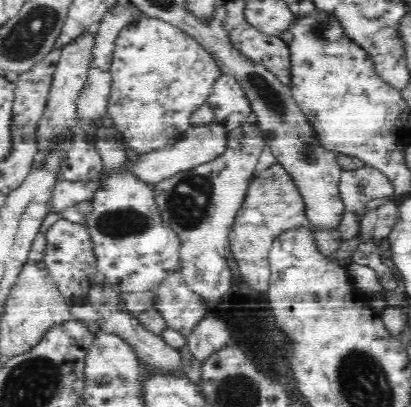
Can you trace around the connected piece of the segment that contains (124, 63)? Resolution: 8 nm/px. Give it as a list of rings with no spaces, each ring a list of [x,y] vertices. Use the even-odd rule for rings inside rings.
[[[141,14],[120,29],[114,40],[115,48],[110,62],[111,93],[107,114],[113,118],[124,142],[137,153],[153,151],[173,145],[193,125],[191,114],[203,104],[213,90],[221,70],[213,56],[197,39],[181,27],[161,18]]]

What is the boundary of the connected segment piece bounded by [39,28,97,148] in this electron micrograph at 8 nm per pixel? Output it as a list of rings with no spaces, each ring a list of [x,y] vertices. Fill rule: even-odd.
[[[90,29],[74,38],[72,42],[65,44],[59,50],[59,62],[56,66],[49,92],[49,104],[39,124],[39,148],[46,146],[46,142],[50,142],[51,139],[54,139],[54,136],[58,134],[63,127],[77,127],[77,100],[82,87],[86,84],[88,69],[94,58],[93,50],[96,35],[96,29]]]

